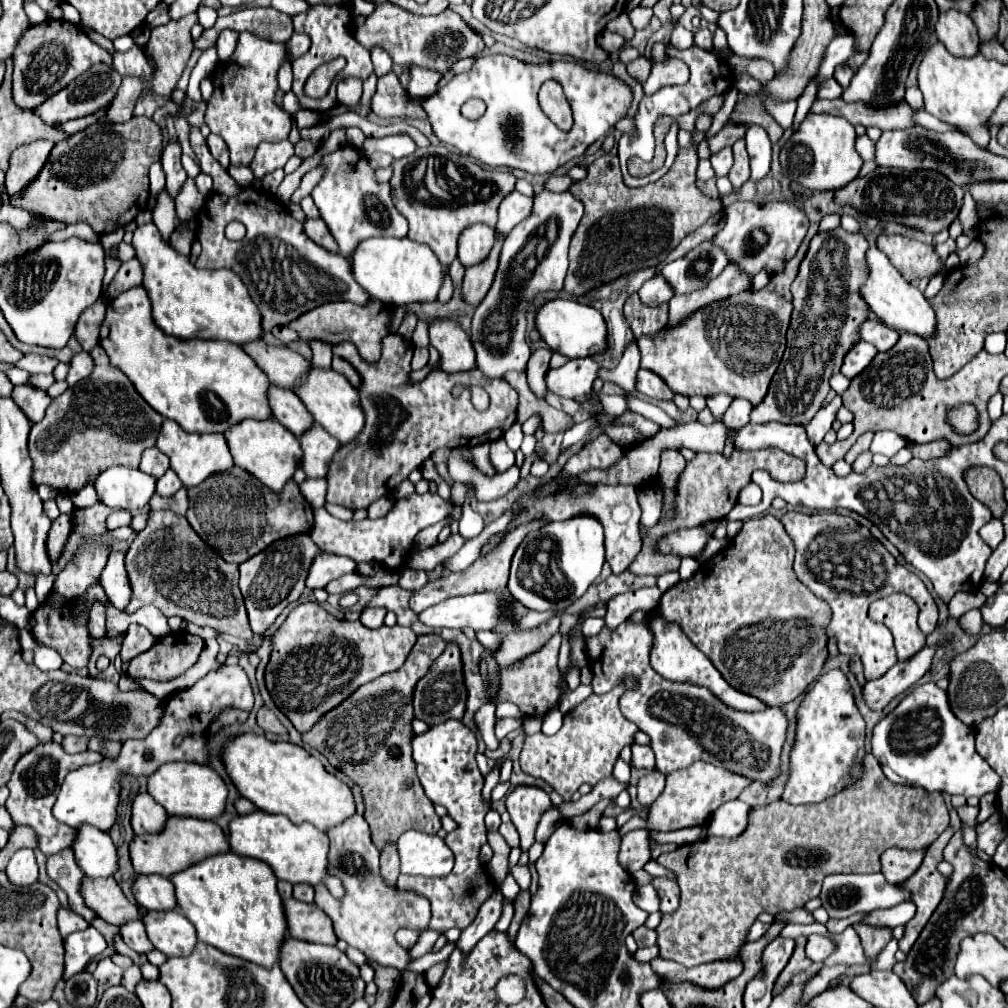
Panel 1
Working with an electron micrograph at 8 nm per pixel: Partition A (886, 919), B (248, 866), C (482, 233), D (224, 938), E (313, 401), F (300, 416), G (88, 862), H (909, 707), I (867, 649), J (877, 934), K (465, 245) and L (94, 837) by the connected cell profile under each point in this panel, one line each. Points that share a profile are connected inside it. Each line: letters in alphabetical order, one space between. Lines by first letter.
A
B D
C K
E
F
G L
H
I
J

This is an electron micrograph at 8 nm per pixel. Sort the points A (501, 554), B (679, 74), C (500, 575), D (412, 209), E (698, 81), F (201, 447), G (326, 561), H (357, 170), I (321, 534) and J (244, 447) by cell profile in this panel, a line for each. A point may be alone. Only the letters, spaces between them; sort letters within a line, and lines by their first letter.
A C
B
D
E
F
G
H
I
J

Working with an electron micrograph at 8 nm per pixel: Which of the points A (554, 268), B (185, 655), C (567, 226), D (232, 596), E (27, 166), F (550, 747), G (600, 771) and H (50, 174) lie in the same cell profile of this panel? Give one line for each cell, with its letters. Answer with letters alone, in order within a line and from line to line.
A C
B
D
E
F G
H

